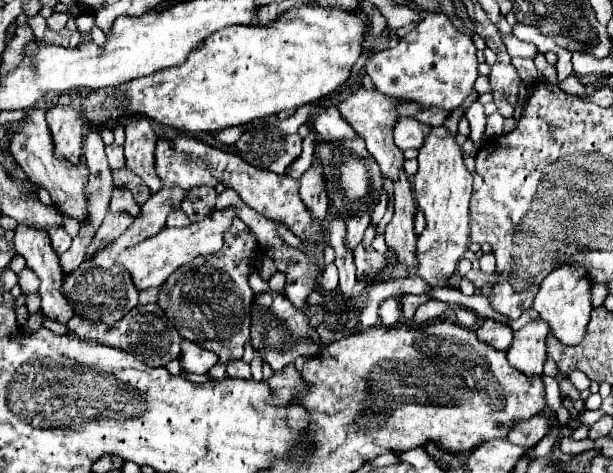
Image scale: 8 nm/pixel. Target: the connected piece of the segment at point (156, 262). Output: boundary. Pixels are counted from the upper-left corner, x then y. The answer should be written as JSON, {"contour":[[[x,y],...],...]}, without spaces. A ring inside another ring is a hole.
{"contour":[[[227,207],[223,211],[213,211],[209,217],[205,217],[203,221],[197,221],[197,223],[191,223],[189,227],[183,227],[183,229],[171,229],[171,227],[165,227],[161,229],[155,237],[149,237],[145,239],[143,243],[135,245],[135,247],[129,247],[125,249],[119,257],[117,257],[117,263],[121,267],[125,267],[137,289],[147,289],[147,287],[157,287],[161,283],[167,281],[167,277],[177,271],[181,265],[185,263],[191,263],[195,257],[199,255],[213,255],[221,249],[221,245],[225,243],[225,231],[229,229],[229,225],[235,221],[235,209],[233,207]]]}

